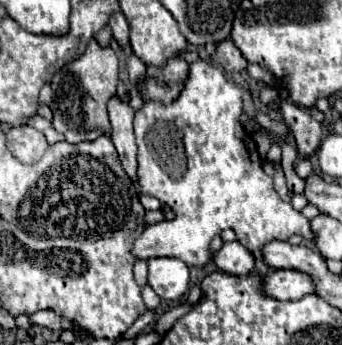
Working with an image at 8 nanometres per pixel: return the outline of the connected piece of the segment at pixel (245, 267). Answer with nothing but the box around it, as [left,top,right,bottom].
[213,240,255,276]

